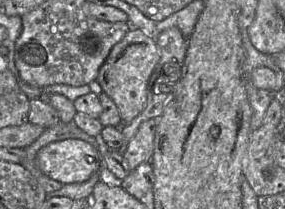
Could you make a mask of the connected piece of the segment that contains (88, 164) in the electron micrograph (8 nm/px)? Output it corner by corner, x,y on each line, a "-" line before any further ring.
79,139
49,143
36,156
39,170
64,185
88,180
100,168
100,161
98,149

